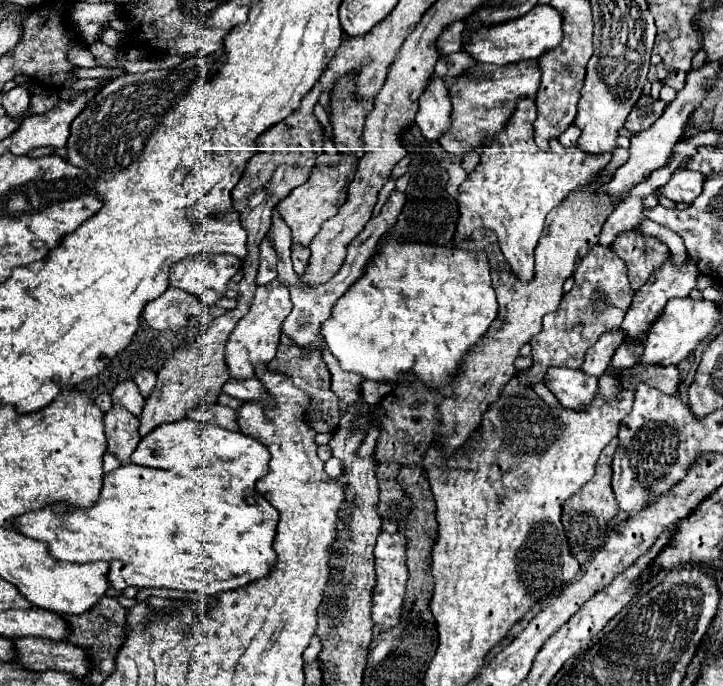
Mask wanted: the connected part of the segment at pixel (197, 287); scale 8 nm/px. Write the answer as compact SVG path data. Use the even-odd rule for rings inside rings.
M198 254L172 264L170 286L198 296L206 306L216 306L240 266L232 254Z

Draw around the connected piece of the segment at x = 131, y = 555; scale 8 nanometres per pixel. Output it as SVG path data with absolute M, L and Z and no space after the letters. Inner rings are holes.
M180 420L162 424L154 428L150 436L142 438L132 454L132 462L134 464L120 466L104 476L104 486L94 506L72 510L66 516L54 514L50 508L30 512L16 520L18 532L46 542L50 556L56 560L76 564L106 560L110 564L108 580L116 590L138 586L196 590L200 594L218 596L220 592L242 588L272 572L274 562L278 560L272 548L278 510L254 490L256 480L270 470L270 452L264 444L242 432L224 430L196 420Z

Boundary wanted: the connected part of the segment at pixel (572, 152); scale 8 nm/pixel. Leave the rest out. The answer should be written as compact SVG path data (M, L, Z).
M535 99L520 100L504 130L496 134L494 140L486 140L488 146L482 148L482 162L460 186L460 218L454 234L454 244L460 244L462 238L472 236L472 232L478 228L496 232L504 258L508 260L516 278L522 282L534 280L534 248L544 232L548 212L558 208L566 196L594 182L612 158L610 154L586 156L584 152L578 152L576 146L560 146L558 140L550 140L548 150L542 152L534 144L532 128L536 114Z

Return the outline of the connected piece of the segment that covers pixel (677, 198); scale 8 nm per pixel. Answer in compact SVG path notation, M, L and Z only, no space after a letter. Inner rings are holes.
M682 168L682 170L676 170L672 174L670 182L666 186L662 186L658 192L666 194L674 202L692 204L694 198L700 196L704 182L706 182L706 176L702 176L700 172L692 172L692 170Z

